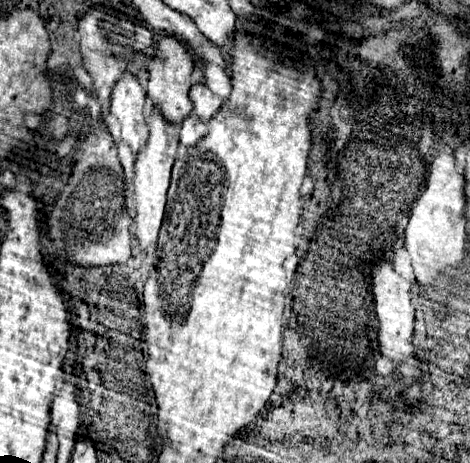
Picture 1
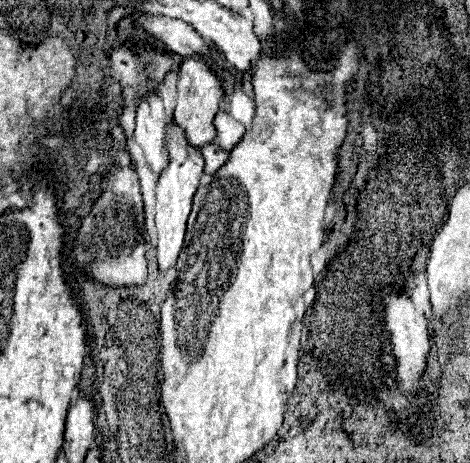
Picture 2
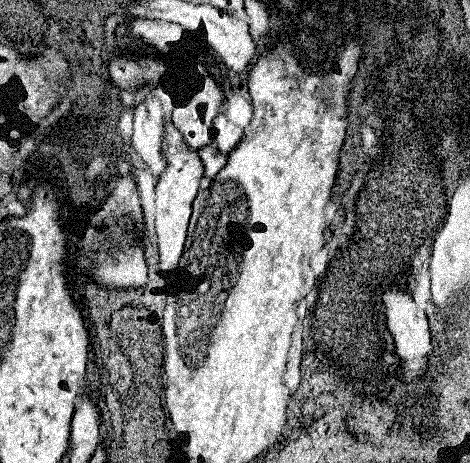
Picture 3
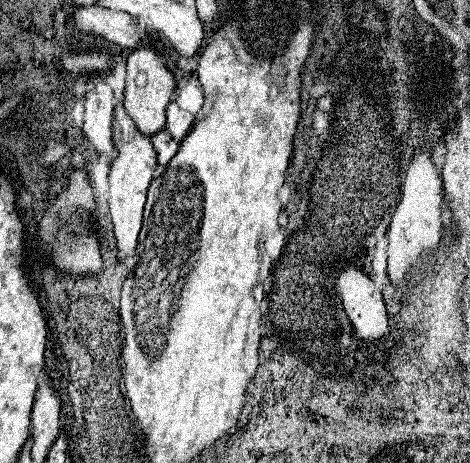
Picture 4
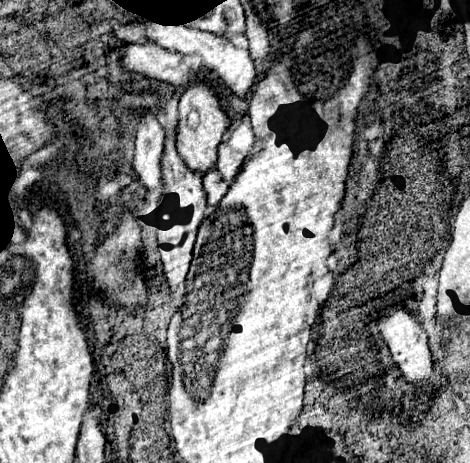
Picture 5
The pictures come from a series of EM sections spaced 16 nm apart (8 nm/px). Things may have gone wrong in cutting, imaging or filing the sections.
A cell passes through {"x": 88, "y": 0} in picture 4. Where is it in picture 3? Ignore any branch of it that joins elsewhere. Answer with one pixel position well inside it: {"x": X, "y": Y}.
{"x": 231, "y": 38}

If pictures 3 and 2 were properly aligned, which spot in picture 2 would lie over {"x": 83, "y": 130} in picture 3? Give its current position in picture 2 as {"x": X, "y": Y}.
{"x": 85, "y": 124}

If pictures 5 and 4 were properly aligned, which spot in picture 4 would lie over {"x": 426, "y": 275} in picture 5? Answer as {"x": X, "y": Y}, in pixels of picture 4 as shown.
{"x": 378, "y": 230}

